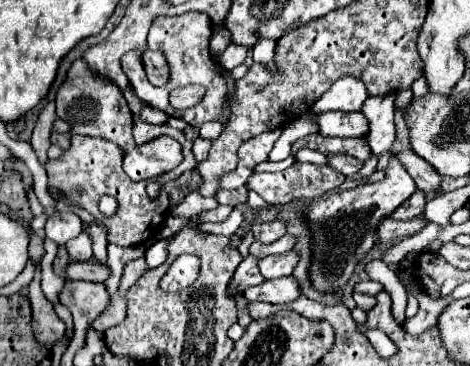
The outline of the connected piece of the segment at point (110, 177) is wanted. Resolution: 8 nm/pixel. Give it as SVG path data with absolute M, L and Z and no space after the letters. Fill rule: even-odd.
M73 136L71 148L63 152L57 160L47 160L45 164L49 186L51 188L63 188L63 192L69 192L75 198L75 204L91 212L97 220L105 222L109 228L109 242L117 246L135 246L151 240L161 222L165 212L169 210L169 198L165 192L157 200L149 200L145 186L149 180L133 182L121 164L117 164L117 144L111 144L103 138L89 138L89 136ZM101 196L113 196L117 200L117 212L113 216L105 216L99 212L99 198Z

